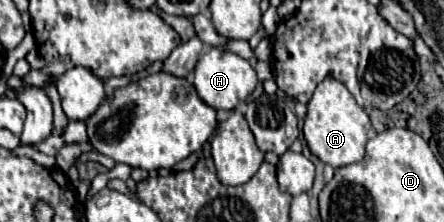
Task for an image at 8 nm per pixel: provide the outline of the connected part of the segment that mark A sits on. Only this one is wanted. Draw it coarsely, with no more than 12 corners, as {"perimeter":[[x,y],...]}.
{"perimeter":[[326,77],[308,101],[304,139],[334,169],[364,159],[368,113]]}

